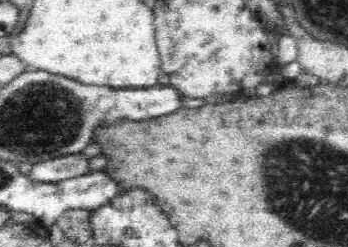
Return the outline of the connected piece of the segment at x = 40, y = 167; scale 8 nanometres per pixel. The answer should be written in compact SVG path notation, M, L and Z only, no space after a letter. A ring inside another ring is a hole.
M80 152L36 163L29 176L43 183L55 183L71 176L85 175L89 171L89 158Z

